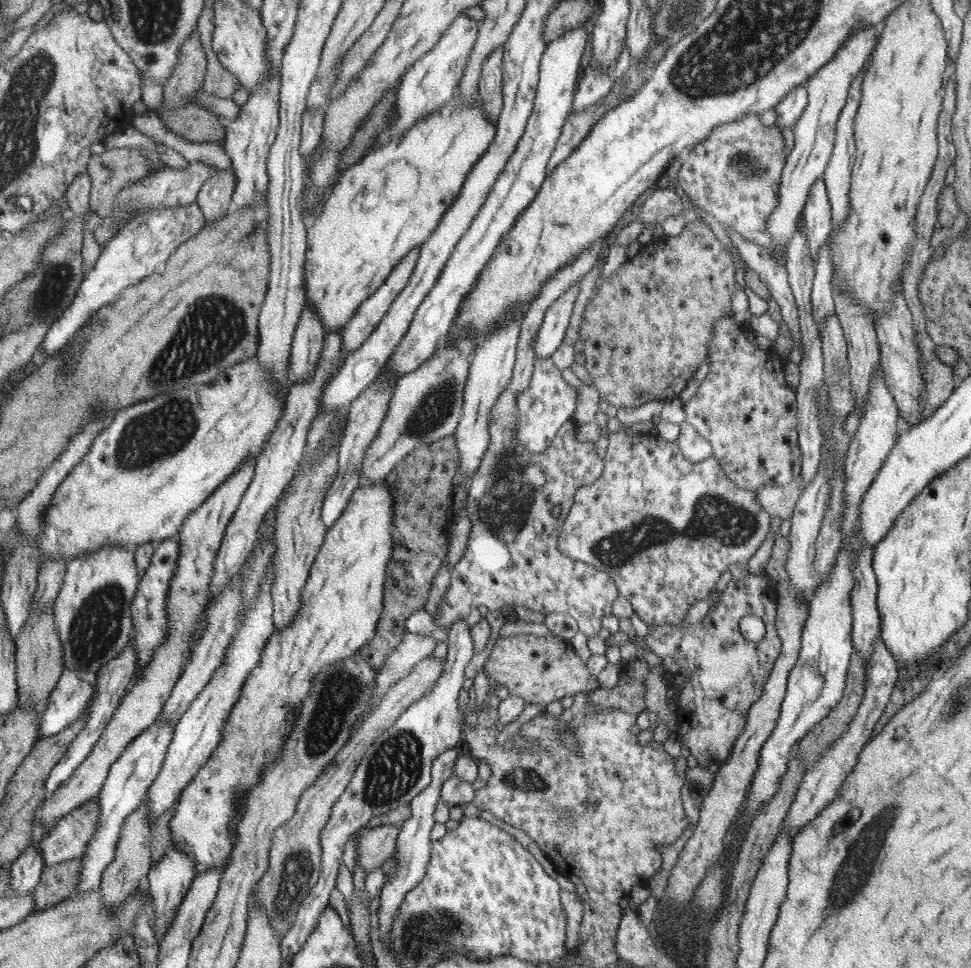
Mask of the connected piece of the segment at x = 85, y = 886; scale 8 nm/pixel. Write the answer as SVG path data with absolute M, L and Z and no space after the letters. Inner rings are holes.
M155 721L127 747L126 751L123 751L123 754L111 766L110 774L107 775L107 780L98 796L100 800L99 828L94 838L86 844L86 852L82 854L82 868L80 868L78 888L75 892L96 891L102 886L103 872L115 860L116 847L125 822L145 800L151 784L158 778L174 736L175 726L172 723Z

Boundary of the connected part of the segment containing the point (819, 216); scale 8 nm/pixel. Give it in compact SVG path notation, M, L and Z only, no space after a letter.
M823 177L810 187L802 217L804 217L804 233L808 237L808 251L816 262L820 245L829 241L831 232L831 205Z

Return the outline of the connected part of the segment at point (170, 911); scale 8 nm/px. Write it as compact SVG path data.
M174 846L168 850L164 858L160 859L156 865L151 865L146 877L149 881L150 895L152 895L155 900L156 920L154 920L152 930L158 942L162 942L167 933L166 927L169 927L173 923L174 918L172 918L172 915L174 915L174 911L180 908L182 899L188 892L196 876L196 867L194 866L196 866L194 855L188 853L188 851L184 851L184 849L176 849Z

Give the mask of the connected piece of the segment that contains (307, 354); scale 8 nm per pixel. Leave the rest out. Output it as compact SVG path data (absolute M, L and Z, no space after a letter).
M304 305L291 348L290 372L293 381L308 381L324 345L322 319L312 305Z

